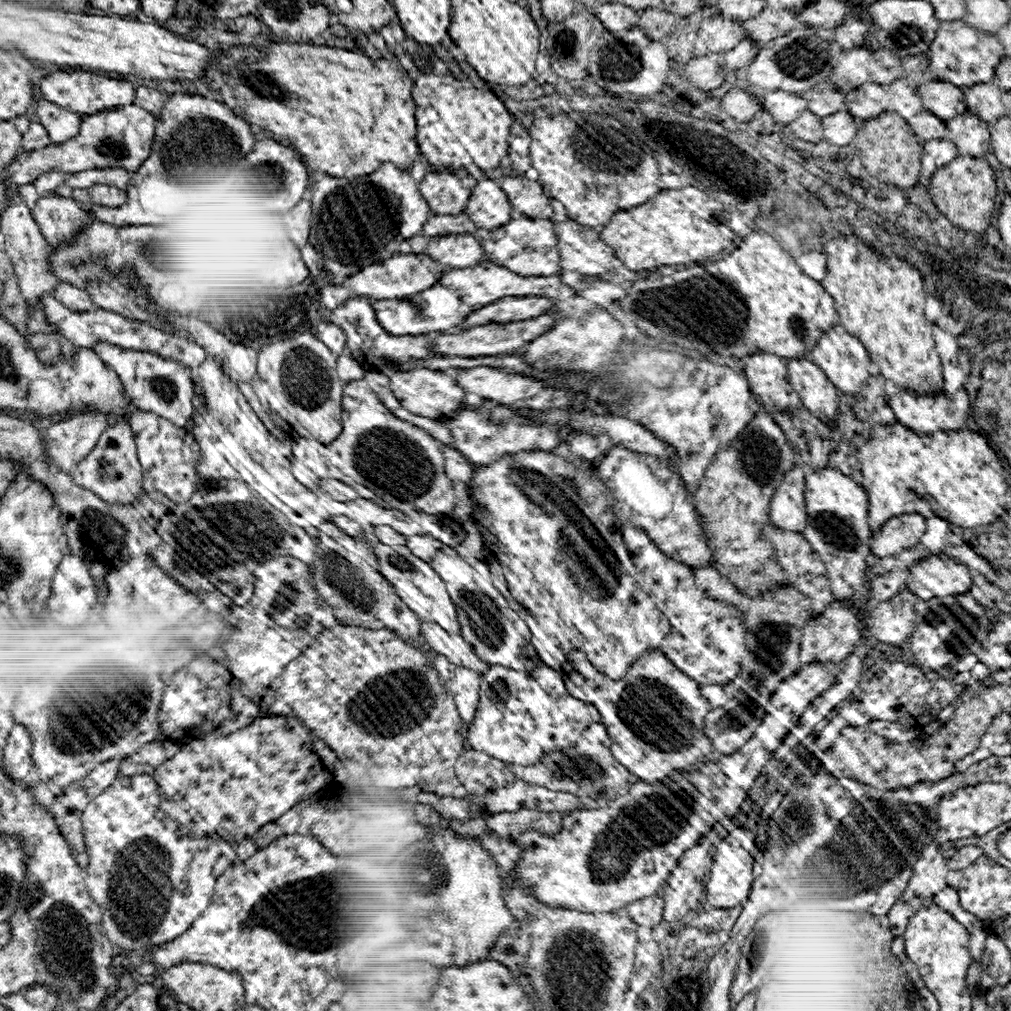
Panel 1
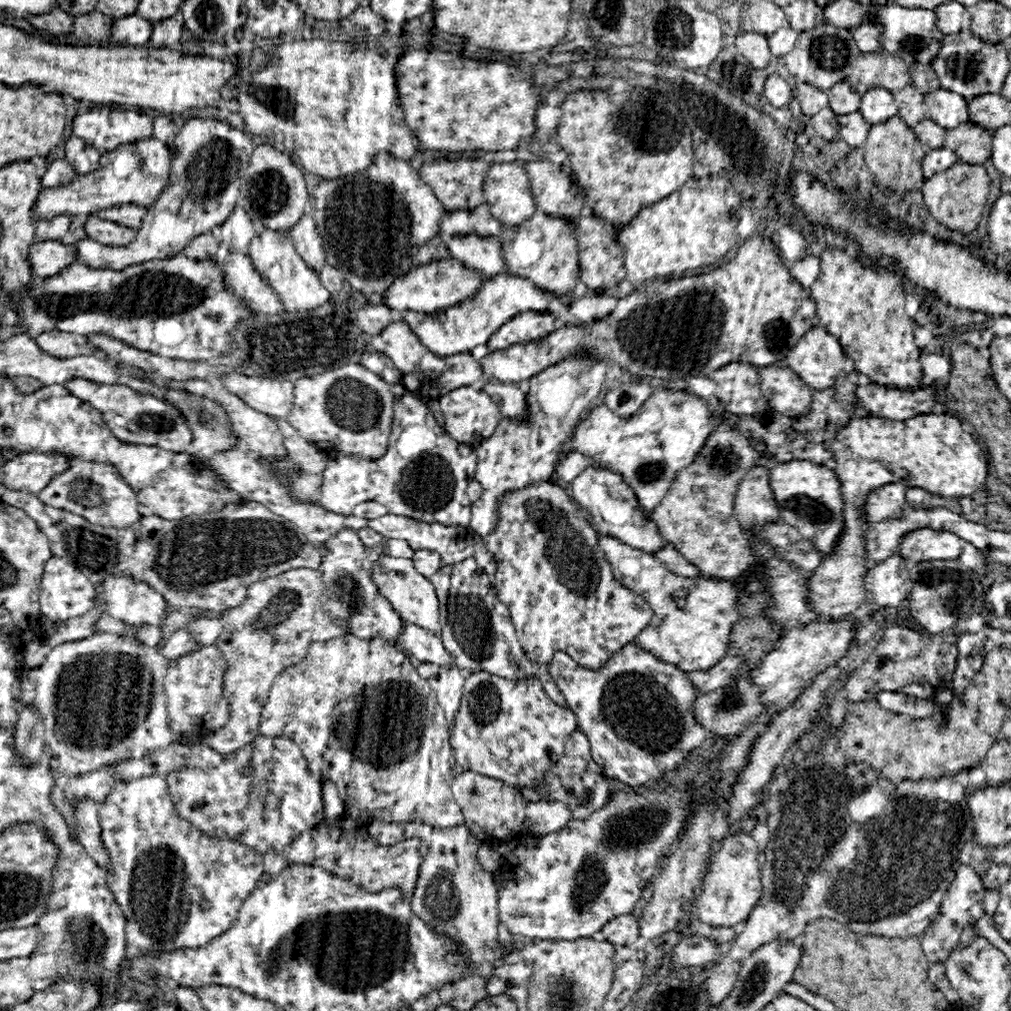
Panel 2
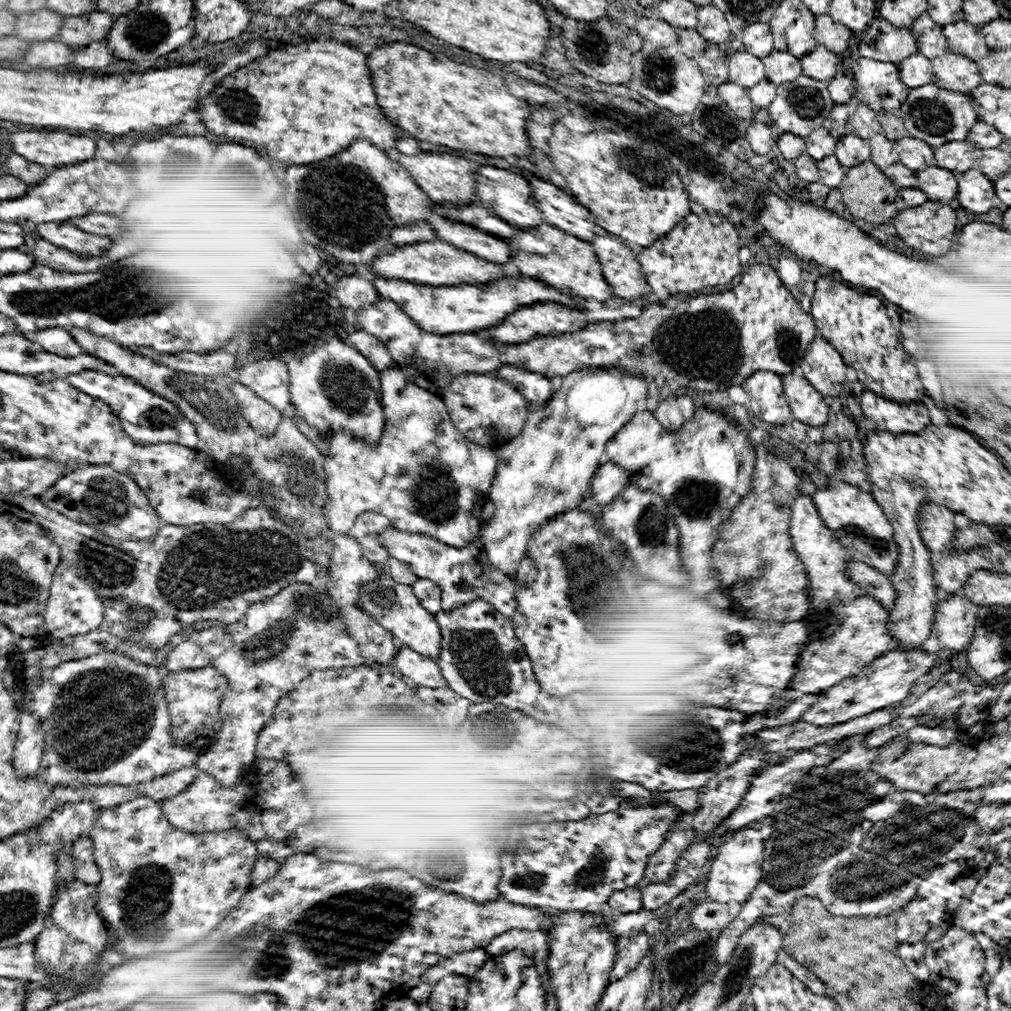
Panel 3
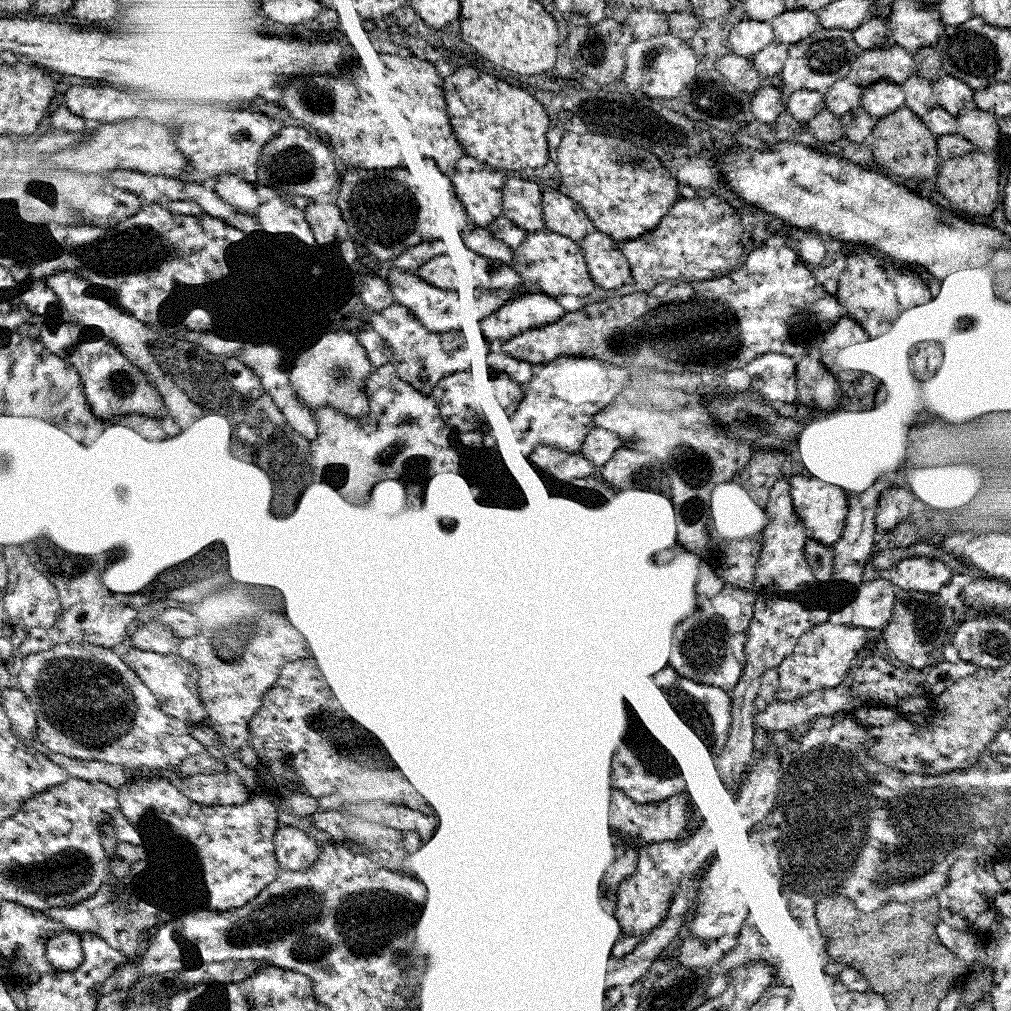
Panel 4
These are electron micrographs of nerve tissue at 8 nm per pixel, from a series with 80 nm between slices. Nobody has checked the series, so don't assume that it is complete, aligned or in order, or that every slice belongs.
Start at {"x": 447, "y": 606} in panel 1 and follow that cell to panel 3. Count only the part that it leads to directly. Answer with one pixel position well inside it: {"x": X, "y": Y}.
{"x": 393, "y": 606}

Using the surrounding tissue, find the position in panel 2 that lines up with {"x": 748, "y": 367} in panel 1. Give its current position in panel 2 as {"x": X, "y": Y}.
{"x": 714, "y": 380}

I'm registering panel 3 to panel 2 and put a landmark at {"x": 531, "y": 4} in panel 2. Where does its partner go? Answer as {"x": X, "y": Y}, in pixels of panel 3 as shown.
{"x": 511, "y": 15}

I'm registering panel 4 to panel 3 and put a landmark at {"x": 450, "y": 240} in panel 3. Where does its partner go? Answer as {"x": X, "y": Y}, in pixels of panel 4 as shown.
{"x": 474, "y": 245}

